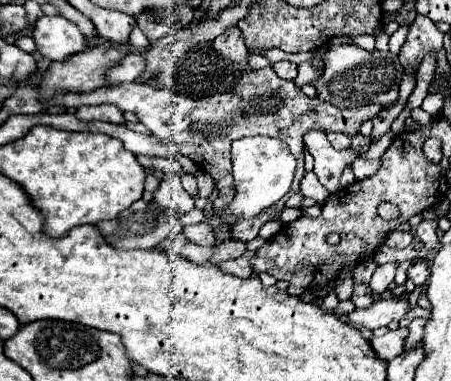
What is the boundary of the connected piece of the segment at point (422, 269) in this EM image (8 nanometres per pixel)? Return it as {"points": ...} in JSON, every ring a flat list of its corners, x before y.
{"points":[[418,260,414,266,408,268,408,276,412,278,412,282,418,286,419,281,426,281,429,276,428,266,424,260]]}

